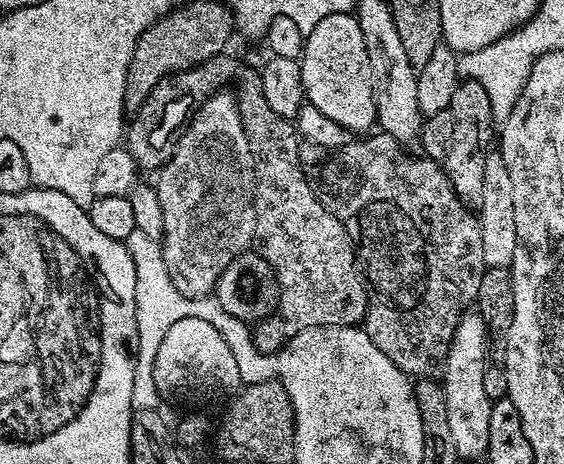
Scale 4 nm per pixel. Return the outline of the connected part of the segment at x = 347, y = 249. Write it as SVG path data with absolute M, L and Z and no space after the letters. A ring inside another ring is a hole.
M226 56L209 57L189 75L183 76L186 78L182 81L182 93L188 100L197 102L229 86L226 84L238 77L238 89L236 88L238 110L240 119L244 123L244 135L248 139L254 170L254 214L256 215L254 236L257 248L263 259L270 264L274 278L278 280L280 290L276 311L257 322L252 332L256 347L260 347L262 353L274 355L285 345L287 339L296 335L301 329L307 329L313 325L358 325L366 316L368 286L360 272L360 266L356 260L356 246L350 232L340 219L336 219L326 210L324 203L320 203L320 199L312 191L304 175L298 154L299 130L287 118L276 115L276 111L268 107L268 99L264 99L261 76L257 72L249 73L248 70L242 69L241 63L236 58Z

